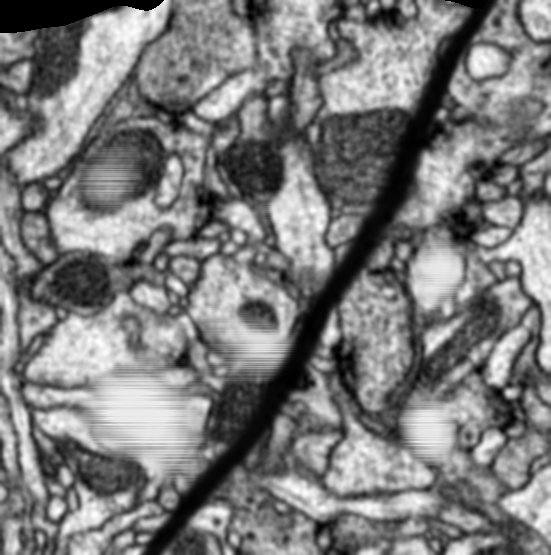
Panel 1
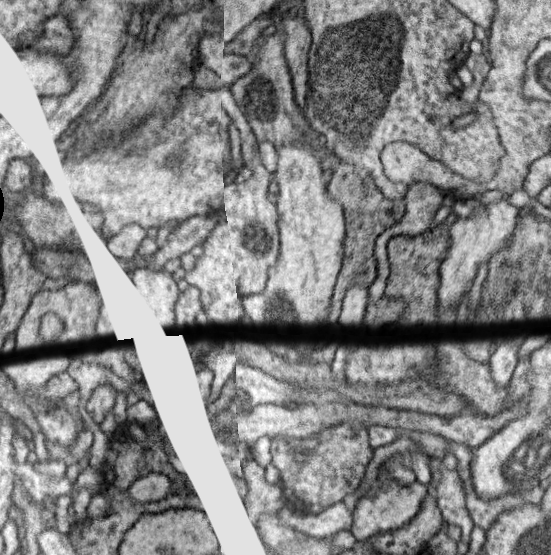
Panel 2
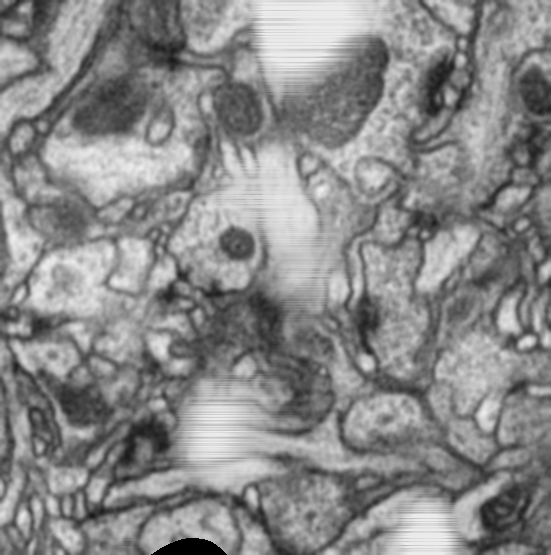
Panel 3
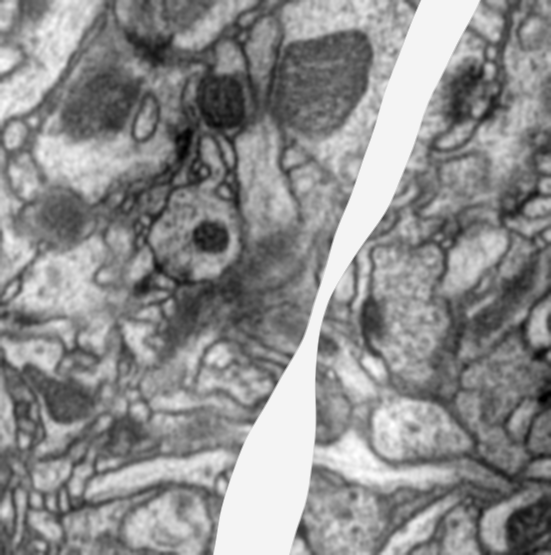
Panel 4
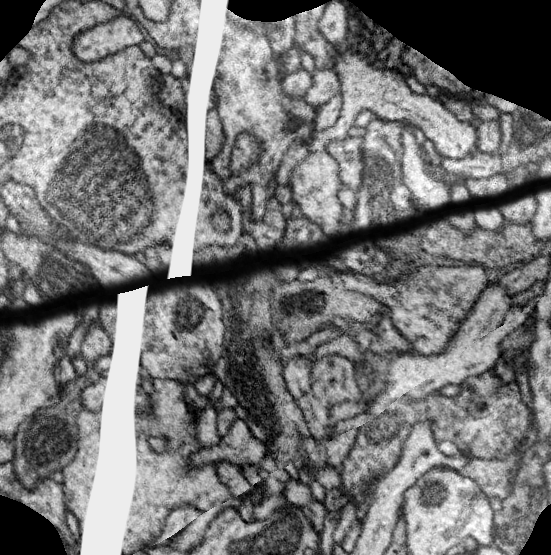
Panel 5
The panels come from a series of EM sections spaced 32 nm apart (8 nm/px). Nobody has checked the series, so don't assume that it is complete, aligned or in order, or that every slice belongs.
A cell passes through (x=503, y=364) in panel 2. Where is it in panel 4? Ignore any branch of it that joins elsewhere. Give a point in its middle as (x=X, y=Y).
(x=518, y=424)

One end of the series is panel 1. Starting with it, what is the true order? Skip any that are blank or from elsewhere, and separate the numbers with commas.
1, 5, 4, 3, 2

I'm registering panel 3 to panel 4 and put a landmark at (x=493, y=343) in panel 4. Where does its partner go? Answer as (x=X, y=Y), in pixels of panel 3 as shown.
(x=463, y=333)

